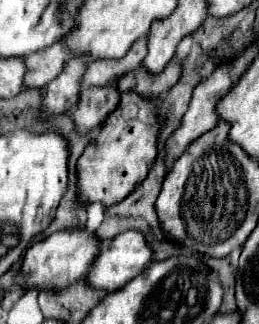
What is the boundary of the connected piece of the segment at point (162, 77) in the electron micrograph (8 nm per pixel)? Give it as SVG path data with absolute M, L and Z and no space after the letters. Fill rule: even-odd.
M170 61L164 71L160 73L152 73L144 67L130 71L128 75L124 75L124 79L120 79L118 87L120 91L138 91L142 97L160 97L164 95L172 85L178 83L182 75L182 63L180 61Z

